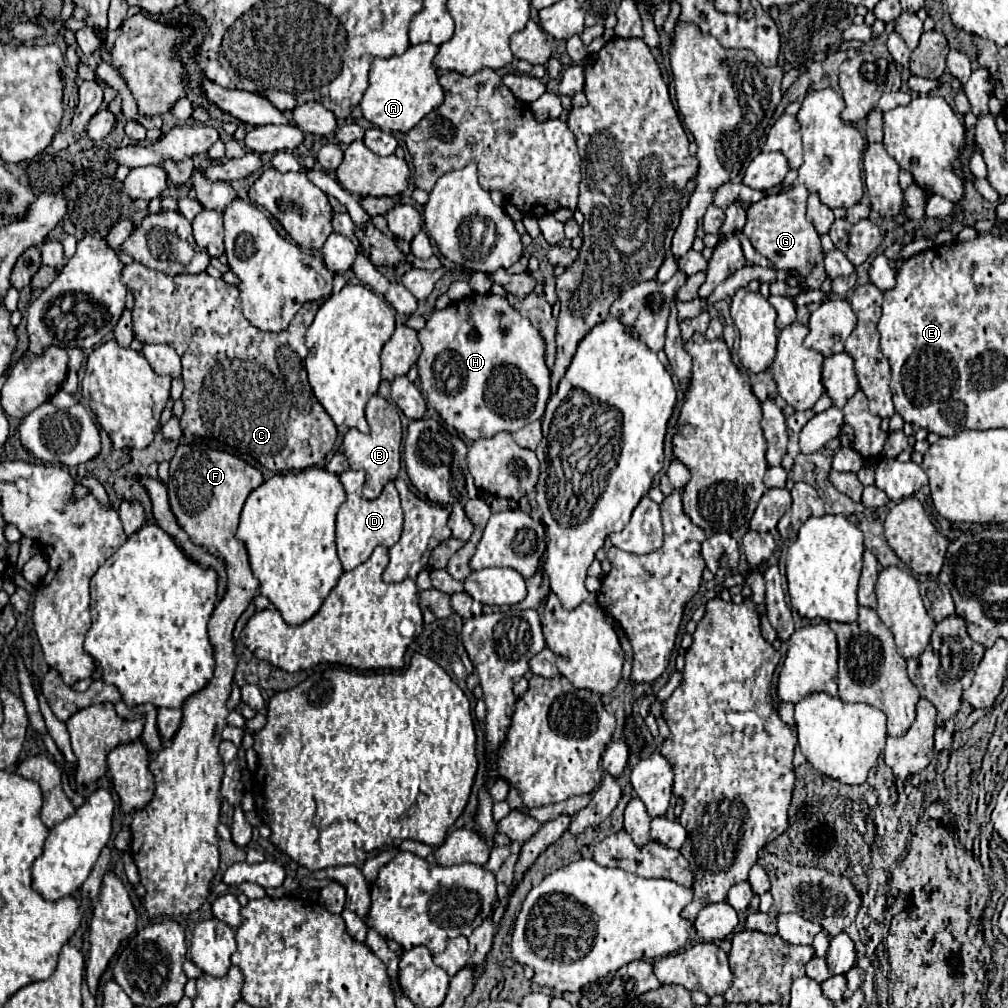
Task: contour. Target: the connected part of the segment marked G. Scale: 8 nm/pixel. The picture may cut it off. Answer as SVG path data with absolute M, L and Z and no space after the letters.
M794 184L790 190L780 194L764 196L760 202L748 208L748 220L742 230L752 246L762 256L766 256L776 270L796 272L804 278L812 272L816 260L822 256L820 236L814 230L812 222L806 218L806 200L808 190L802 184Z

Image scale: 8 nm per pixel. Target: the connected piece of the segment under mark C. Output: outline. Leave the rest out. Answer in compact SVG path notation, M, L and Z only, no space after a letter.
M132 262L124 266L120 278L134 294L134 338L142 344L168 344L182 358L184 416L180 418L180 428L184 436L216 440L224 446L234 448L240 454L254 458L260 466L276 474L304 470L324 460L324 456L332 450L336 442L336 426L328 412L322 408L322 404L316 400L304 368L304 360L308 356L304 334L318 312L318 302L306 302L286 330L262 332L244 318L240 290L234 284L212 278L206 272L168 276L164 272L156 272L138 262Z

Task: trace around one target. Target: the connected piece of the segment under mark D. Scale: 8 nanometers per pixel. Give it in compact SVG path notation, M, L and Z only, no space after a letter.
M348 470L340 474L340 482L346 490L346 502L338 510L336 516L336 546L338 546L338 556L342 562L344 570L352 570L358 564L366 562L368 556L376 546L394 546L402 534L402 508L400 508L400 498L398 490L394 488L392 482L388 482L382 490L382 494L376 500L364 500L362 498L362 484L364 484L364 474L362 470L354 472Z

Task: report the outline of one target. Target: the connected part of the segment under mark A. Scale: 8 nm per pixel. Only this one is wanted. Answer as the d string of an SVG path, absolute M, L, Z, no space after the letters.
M418 44L410 46L400 56L374 58L370 68L370 86L360 102L364 118L388 132L408 132L430 110L440 106L444 102L444 92L438 84L436 68L432 66L436 52L438 48L434 44Z

